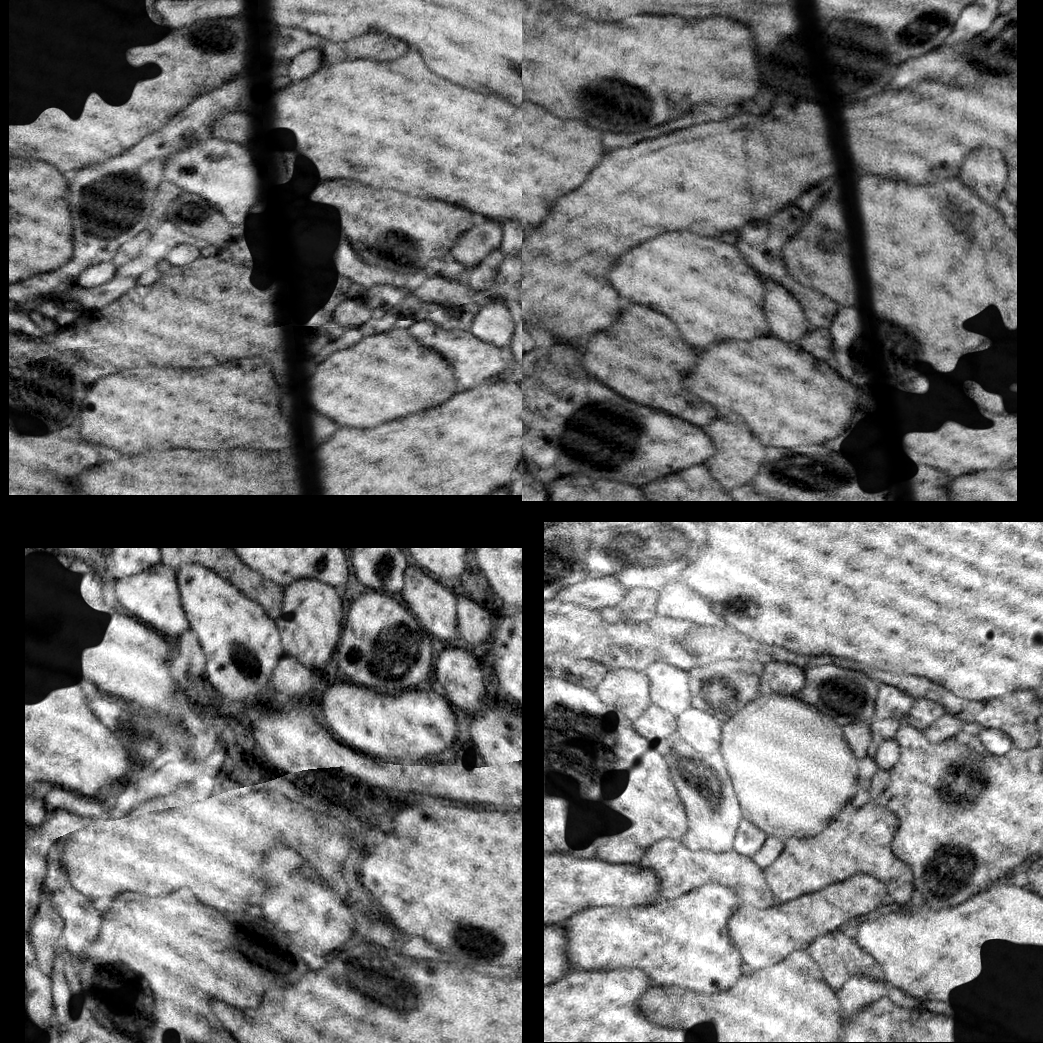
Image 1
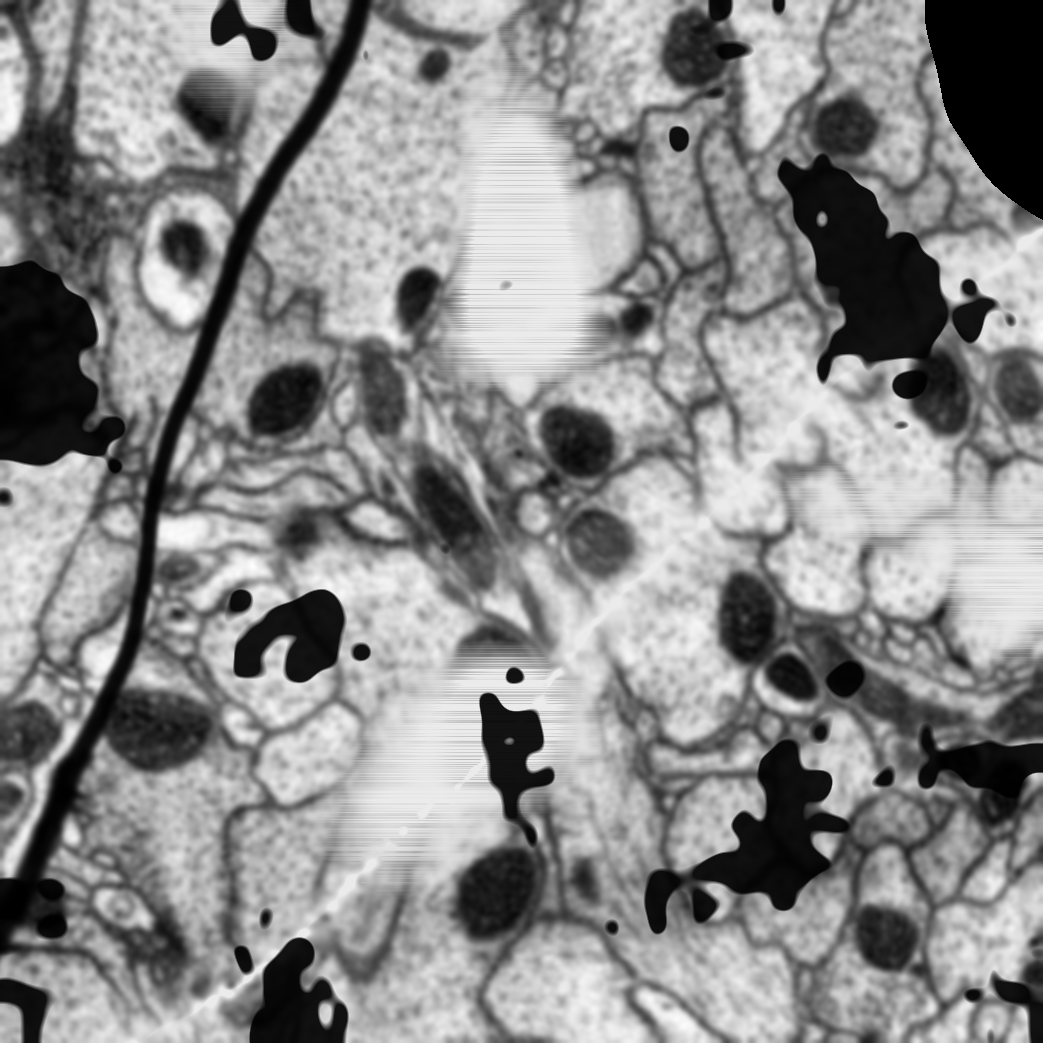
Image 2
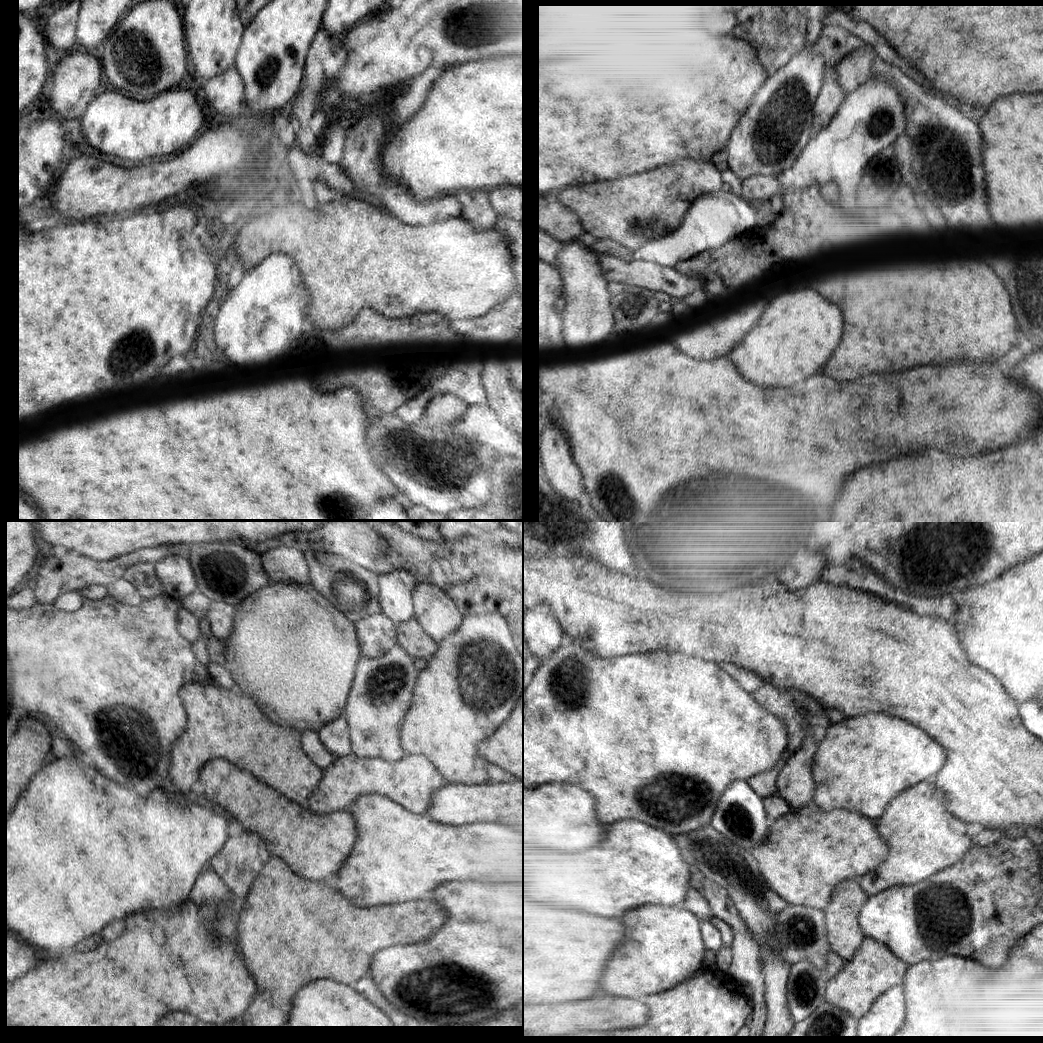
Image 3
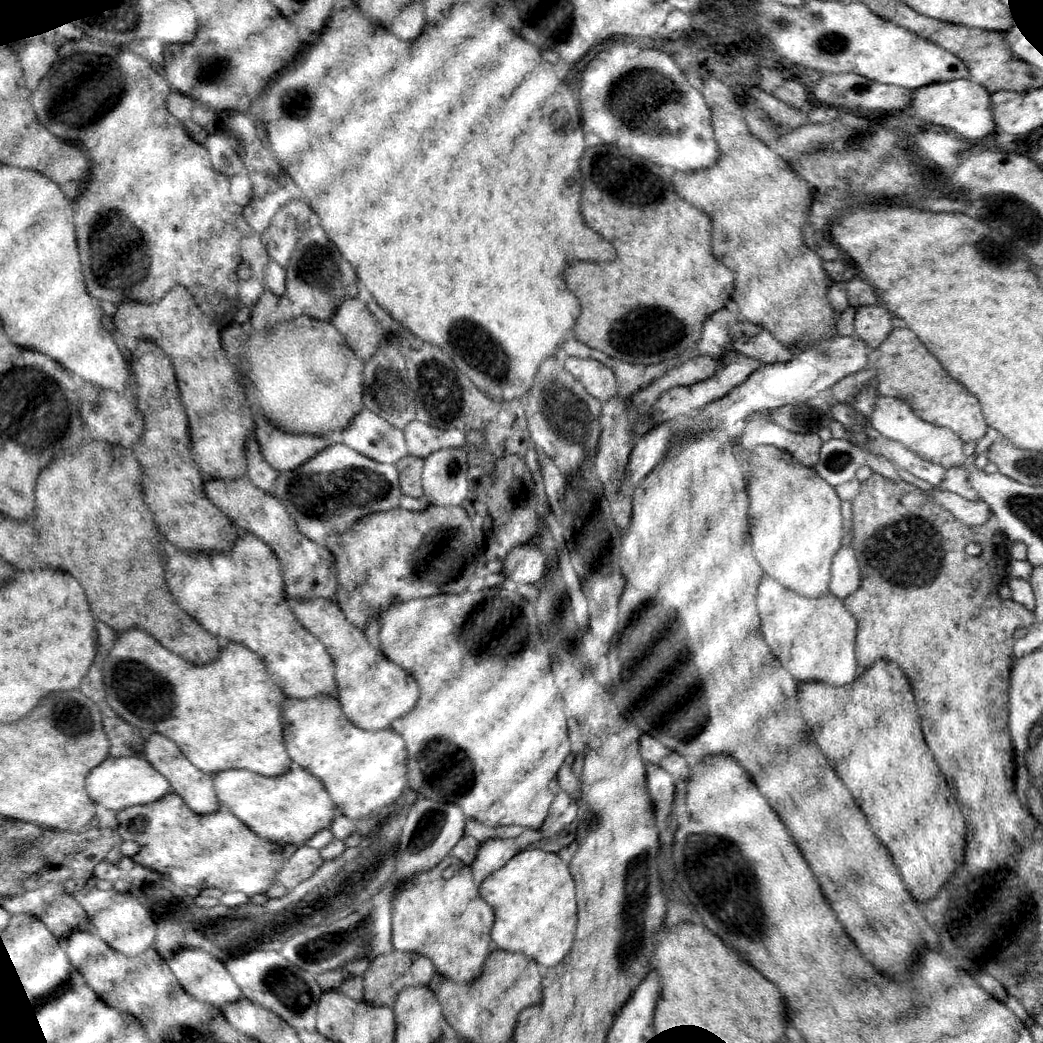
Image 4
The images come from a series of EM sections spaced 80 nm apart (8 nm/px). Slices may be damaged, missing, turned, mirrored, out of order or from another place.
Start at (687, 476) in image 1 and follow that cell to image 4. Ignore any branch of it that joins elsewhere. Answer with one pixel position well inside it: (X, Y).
(371, 1032)

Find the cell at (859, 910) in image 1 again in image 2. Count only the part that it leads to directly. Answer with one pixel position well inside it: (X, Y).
(761, 260)

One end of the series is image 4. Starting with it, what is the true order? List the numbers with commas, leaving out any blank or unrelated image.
4, 2, 3, 1

